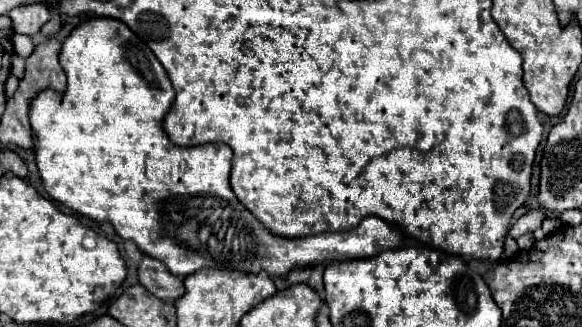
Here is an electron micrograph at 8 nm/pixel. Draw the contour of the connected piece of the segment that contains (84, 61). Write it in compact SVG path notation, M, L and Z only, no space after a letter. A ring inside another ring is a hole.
M92 17L88 21L82 21L80 25L76 25L70 35L64 39L62 43L62 51L60 51L60 65L66 71L68 77L68 87L64 93L56 93L52 89L44 89L40 91L32 103L30 103L30 125L32 125L32 135L34 135L34 153L36 153L36 165L44 183L44 189L48 191L48 195L56 201L60 201L62 205L78 211L80 215L92 217L96 221L110 221L116 229L116 233L122 239L132 239L140 251L148 253L154 259L160 259L170 273L178 275L178 277L186 277L202 267L216 267L216 269L238 269L238 271L246 271L246 273L258 273L258 271L266 271L270 277L278 277L278 275L286 275L292 267L296 265L316 265L316 263L328 263L328 261L342 261L342 259L358 259L358 257L370 257L370 255L378 255L378 251L386 251L386 249L398 249L398 243L404 239L404 233L400 227L394 227L392 223L380 219L380 217L366 217L358 227L354 227L352 231L342 231L342 233L322 233L322 235L314 235L314 237L302 237L302 239L284 239L284 237L276 237L270 235L268 229L264 229L250 211L246 211L240 201L236 199L236 195L230 189L230 161L232 161L232 149L224 143L214 143L214 145L196 145L196 147L178 147L172 145L168 135L164 135L162 129L162 119L166 115L166 111L172 107L174 103L174 87L170 83L170 77L166 75L164 67L160 65L160 61L156 59L156 55L150 51L150 47L146 43L140 41L140 37L122 21L112 19L112 17Z

